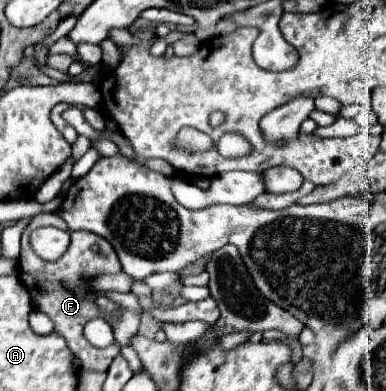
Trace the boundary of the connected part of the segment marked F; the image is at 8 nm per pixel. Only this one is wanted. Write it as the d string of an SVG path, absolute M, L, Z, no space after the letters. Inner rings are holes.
M38 214L32 218L32 222L28 224L28 228L22 234L22 256L18 258L18 276L22 278L22 282L26 284L28 292L30 292L30 300L32 300L32 308L38 312L48 314L54 324L56 324L56 332L62 334L68 342L68 348L80 358L80 364L84 370L94 370L94 372L106 372L112 364L112 360L120 354L120 346L114 342L106 348L94 348L82 334L84 324L92 318L104 316L106 322L114 322L120 314L120 310L116 310L112 316L110 314L102 314L102 310L96 306L96 296L94 290L88 286L88 280L102 276L102 274L118 274L122 272L118 254L114 252L114 248L110 246L110 242L98 234L92 232L70 232L70 248L66 250L66 254L62 258L58 258L56 262L48 262L42 260L40 256L36 256L30 248L28 236L32 230L40 228L40 226L56 226L62 230L68 230L66 222L62 222L62 218L58 218L56 214ZM32 282L36 284L40 298L32 298Z

